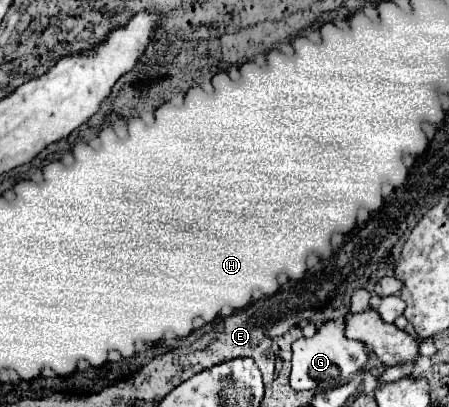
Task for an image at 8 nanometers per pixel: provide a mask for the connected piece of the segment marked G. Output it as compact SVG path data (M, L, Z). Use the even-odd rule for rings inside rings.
M328 321L324 323L312 339L298 339L292 343L292 373L290 373L290 385L296 391L314 389L314 391L328 391L338 385L344 385L348 377L362 371L362 367L368 361L368 349L362 341L346 339L344 335L344 323Z

